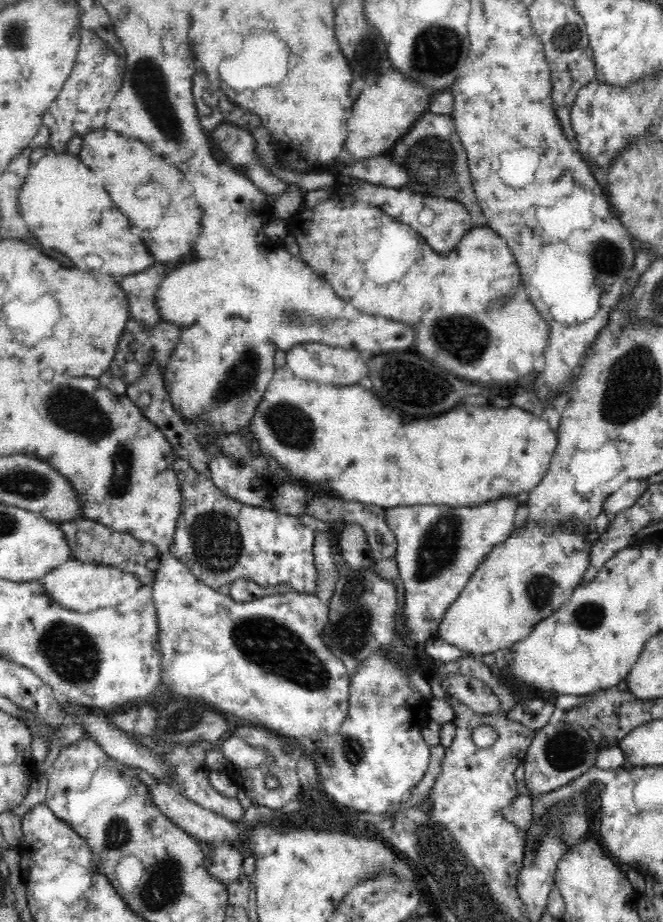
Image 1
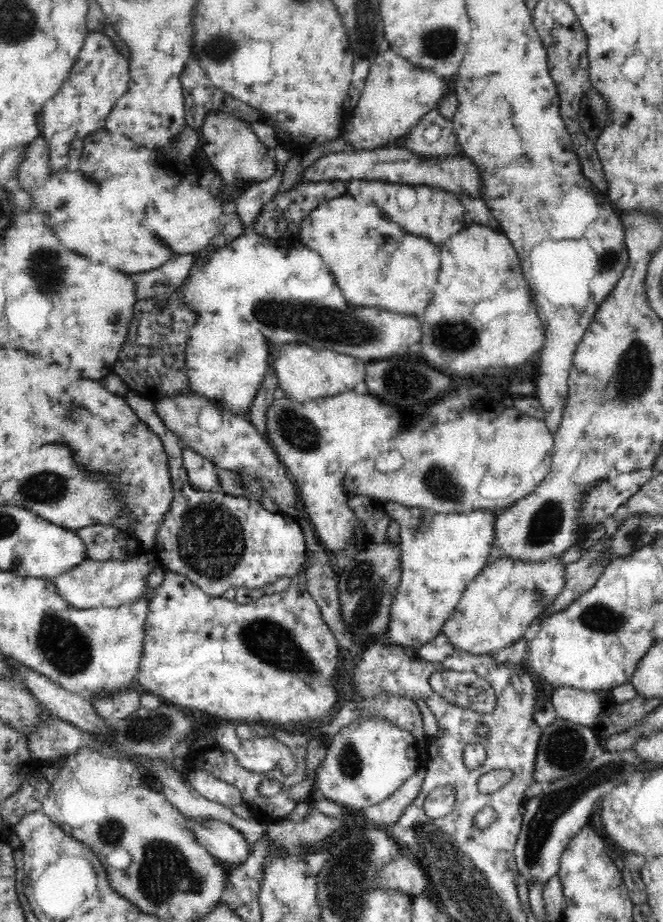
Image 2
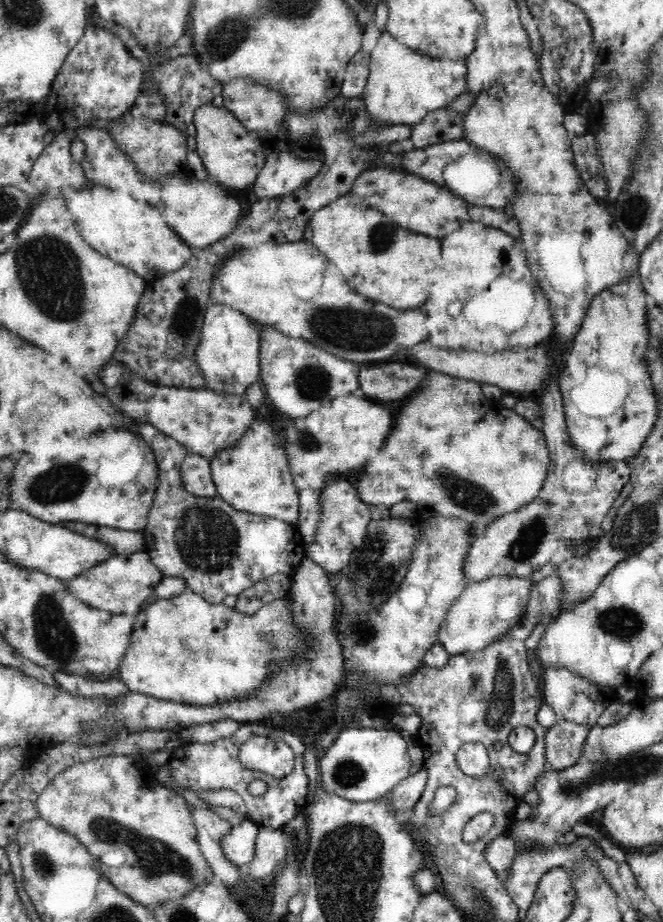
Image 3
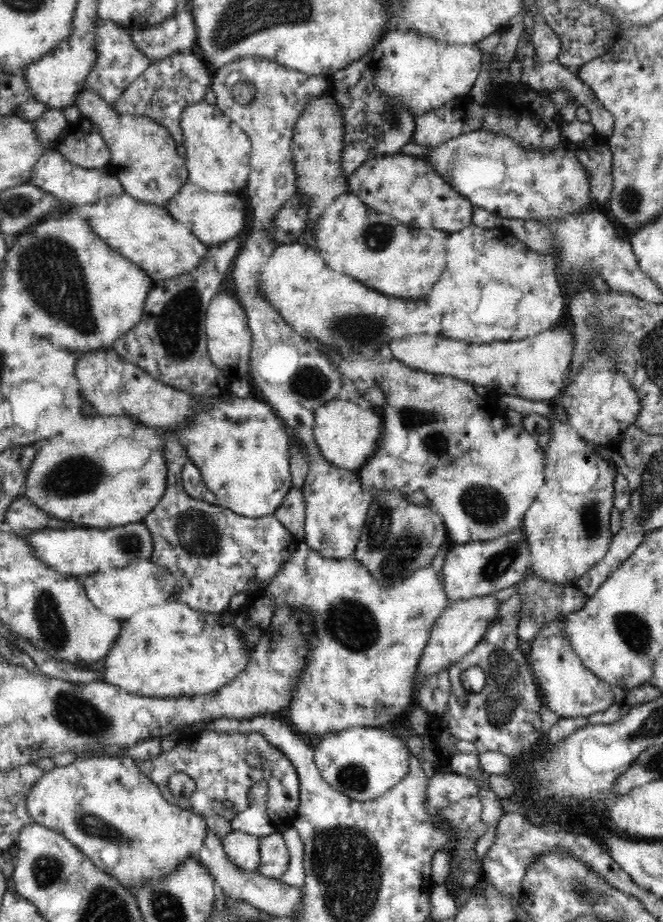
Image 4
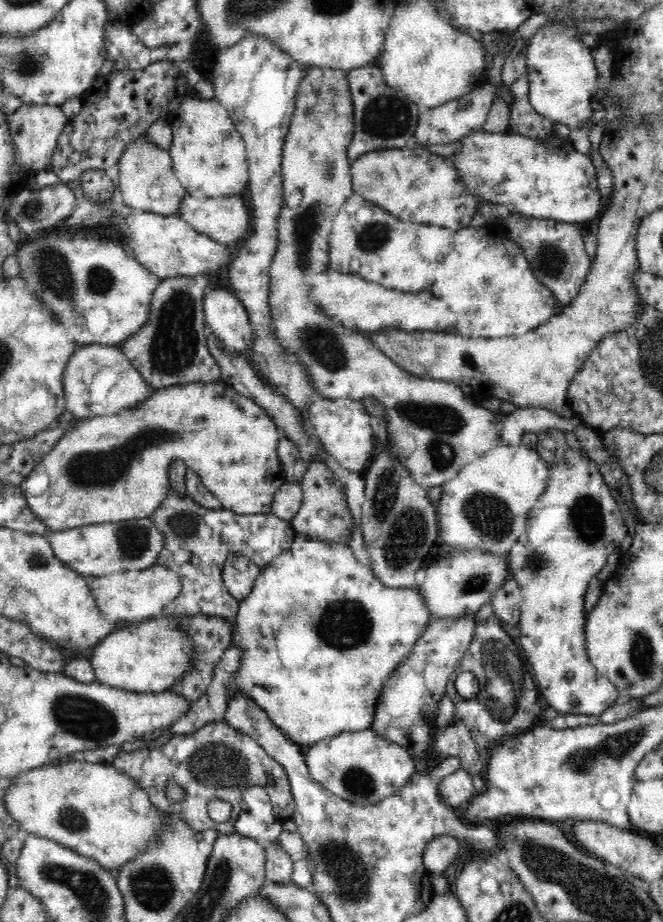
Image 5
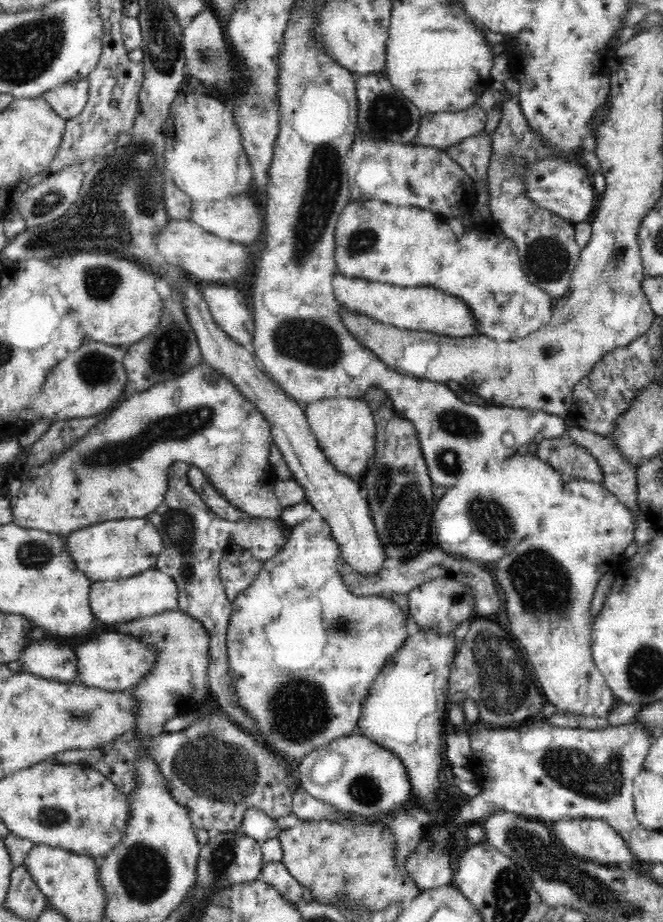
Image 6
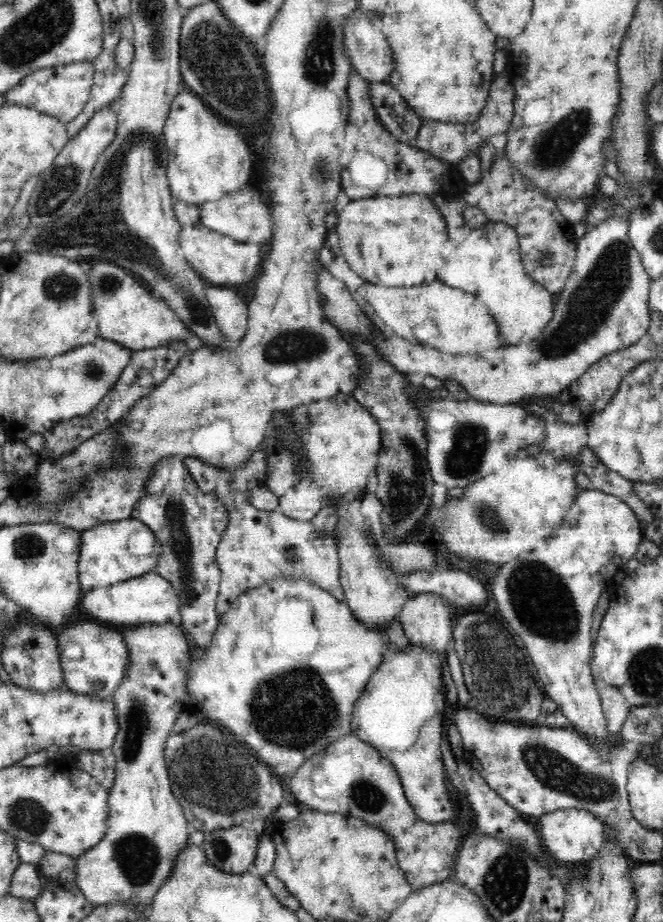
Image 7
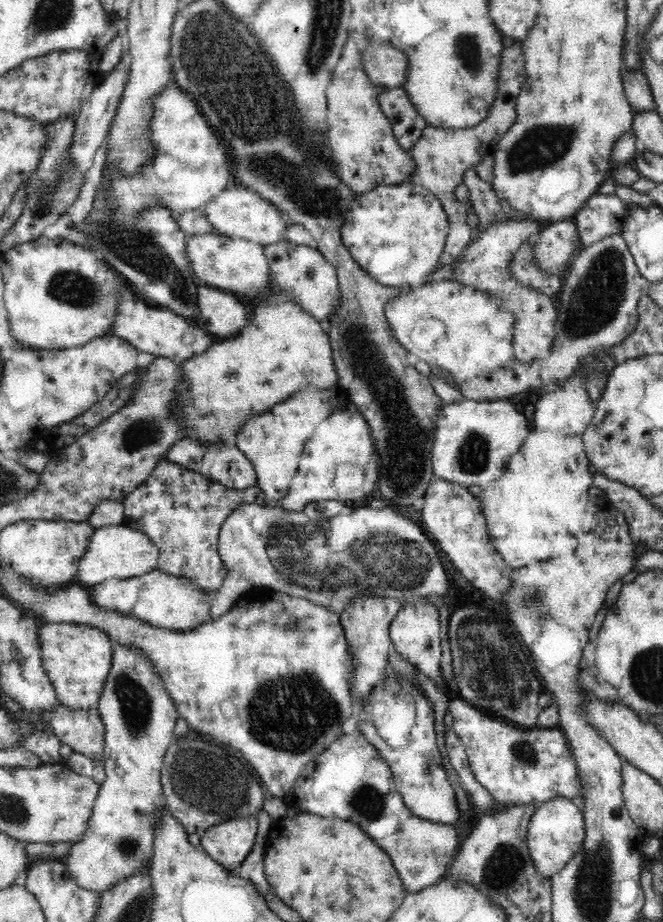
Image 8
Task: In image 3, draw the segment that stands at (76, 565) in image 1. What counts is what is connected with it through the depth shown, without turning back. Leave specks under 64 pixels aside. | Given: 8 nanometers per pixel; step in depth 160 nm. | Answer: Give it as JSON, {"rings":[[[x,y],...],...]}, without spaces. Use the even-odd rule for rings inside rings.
{"rings":[[[146,550],[129,555],[108,557],[90,570],[84,570],[76,578],[66,581],[66,589],[72,597],[86,602],[91,607],[104,610],[114,616],[118,614],[138,614],[140,606],[152,596],[154,588],[162,582],[165,574],[154,564]]]}

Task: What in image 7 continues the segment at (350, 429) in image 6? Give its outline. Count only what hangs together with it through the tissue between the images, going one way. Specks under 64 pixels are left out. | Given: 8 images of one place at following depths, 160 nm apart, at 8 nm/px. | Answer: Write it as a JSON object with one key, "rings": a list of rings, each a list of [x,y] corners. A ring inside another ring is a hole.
{"rings":[[[338,393],[328,399],[297,406],[291,411],[308,417],[305,428],[305,469],[300,480],[279,497],[279,509],[299,521],[311,521],[328,496],[344,496],[348,492],[360,495],[366,490],[368,478],[378,466],[381,430],[368,409],[360,406],[352,394]]]}

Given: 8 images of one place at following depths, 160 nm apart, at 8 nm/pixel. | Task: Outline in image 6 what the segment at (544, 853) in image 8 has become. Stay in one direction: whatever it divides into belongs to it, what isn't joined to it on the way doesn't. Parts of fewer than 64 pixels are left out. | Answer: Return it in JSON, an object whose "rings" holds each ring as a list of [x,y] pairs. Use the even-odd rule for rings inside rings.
{"rings":[[[564,818],[556,824],[549,824],[552,835],[568,852],[584,860],[594,861],[596,864],[607,866],[636,867],[642,866],[624,839],[606,821],[600,819]]]}

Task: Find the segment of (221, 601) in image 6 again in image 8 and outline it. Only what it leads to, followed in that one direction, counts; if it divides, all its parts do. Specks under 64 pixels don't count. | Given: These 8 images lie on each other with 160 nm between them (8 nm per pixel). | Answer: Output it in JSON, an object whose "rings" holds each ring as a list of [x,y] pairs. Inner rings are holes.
{"rings":[[[164,458],[136,490],[123,498],[123,524],[147,534],[159,548],[158,570],[188,578],[206,593],[214,594],[228,574],[218,550],[219,532],[226,518],[242,502],[262,506],[267,499],[258,484],[239,491],[230,489]]]}

